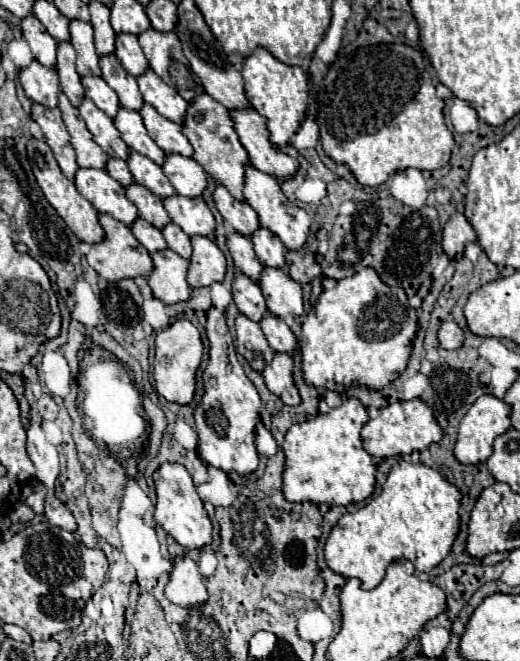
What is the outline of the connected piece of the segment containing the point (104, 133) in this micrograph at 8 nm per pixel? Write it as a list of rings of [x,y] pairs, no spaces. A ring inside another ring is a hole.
[[[83,98],[83,102],[79,104],[79,112],[81,112],[81,118],[85,120],[89,132],[93,134],[93,140],[95,140],[109,156],[127,160],[129,146],[121,140],[121,134],[119,134],[119,130],[115,128],[113,120],[111,120],[103,110],[99,110],[89,98]]]

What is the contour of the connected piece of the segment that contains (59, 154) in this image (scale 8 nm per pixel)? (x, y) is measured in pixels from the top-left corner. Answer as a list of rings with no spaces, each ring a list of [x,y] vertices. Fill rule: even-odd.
[[[33,102],[31,106],[31,118],[41,126],[47,144],[51,146],[55,160],[59,162],[63,174],[73,180],[73,174],[77,172],[77,162],[75,162],[75,150],[69,142],[69,134],[65,130],[65,124],[61,120],[59,108],[45,108],[43,104]]]

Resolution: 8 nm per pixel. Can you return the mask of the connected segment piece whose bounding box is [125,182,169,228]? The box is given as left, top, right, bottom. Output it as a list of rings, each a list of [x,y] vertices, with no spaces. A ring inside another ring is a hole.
[[[133,182],[125,188],[125,192],[127,192],[127,198],[137,206],[139,216],[145,218],[147,222],[151,222],[155,228],[161,228],[169,222],[169,214],[163,208],[161,198],[155,196],[149,188]]]

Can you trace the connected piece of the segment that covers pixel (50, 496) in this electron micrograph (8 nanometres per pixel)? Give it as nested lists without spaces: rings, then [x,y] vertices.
[[[53,488],[47,490],[47,498],[45,498],[45,518],[51,526],[59,526],[63,530],[69,530],[69,532],[75,532],[77,524],[75,524],[75,518],[73,514],[69,512],[69,508],[55,498],[55,492]]]

